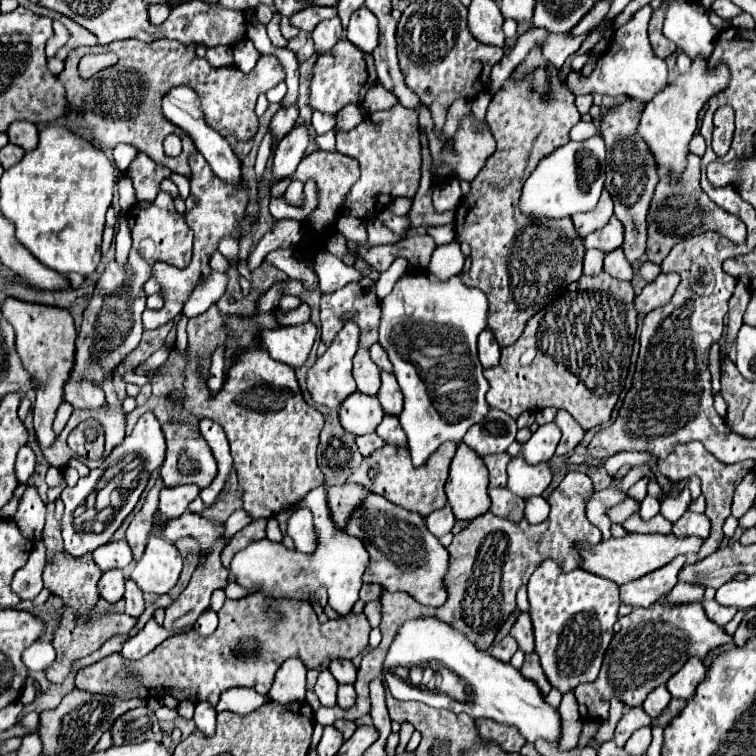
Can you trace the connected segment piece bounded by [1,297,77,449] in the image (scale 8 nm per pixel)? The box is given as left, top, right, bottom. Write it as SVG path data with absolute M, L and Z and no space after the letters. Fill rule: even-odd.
M7 297L3 301L1 313L15 329L15 347L17 347L17 353L25 371L35 381L39 381L41 389L37 389L37 399L33 407L33 423L35 423L35 433L37 433L41 449L47 449L57 439L51 425L53 425L57 407L63 403L63 385L67 381L67 373L71 371L73 357L75 357L77 331L75 331L73 317L67 309L41 305L41 303L29 303L29 301L21 301L15 297Z

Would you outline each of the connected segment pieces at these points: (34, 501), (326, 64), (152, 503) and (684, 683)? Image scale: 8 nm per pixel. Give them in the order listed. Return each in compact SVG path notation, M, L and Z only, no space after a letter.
M35 485L25 487L15 513L15 523L19 525L19 529L23 529L25 537L29 539L41 537L43 523L45 523L45 503L41 501Z
M341 39L339 45L335 45L335 49L327 55L319 55L313 69L311 69L311 77L309 77L309 107L313 111L321 111L321 113L329 113L329 115L337 115L345 105L355 103L361 105L367 93L367 79L369 79L369 71L375 69L373 63L373 55L371 55L371 69L367 63L367 53L363 53L359 47L351 45L351 41Z
M157 477L157 483L155 487L147 493L145 497L145 503L143 507L139 509L139 513L135 513L133 521L129 523L129 529L127 529L127 543L133 551L133 559L137 561L143 551L145 551L145 545L147 545L147 537L151 533L151 527L153 527L153 515L157 511L157 503L159 503L159 491L163 489L163 479Z
M689 659L667 683L667 689L677 699L691 699L699 681L707 677L707 667L699 659Z

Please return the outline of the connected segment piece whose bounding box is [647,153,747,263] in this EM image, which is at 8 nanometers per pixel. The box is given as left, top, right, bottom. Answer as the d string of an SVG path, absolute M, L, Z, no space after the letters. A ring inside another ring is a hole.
M691 153L689 163L687 163L687 173L683 173L683 181L679 181L679 185L671 185L667 181L667 177L659 179L653 201L651 201L649 217L647 217L647 221L649 221L647 257L653 263L661 263L667 257L667 253L671 251L671 247L677 245L679 241L693 237L693 235L701 235L705 231L717 231L737 245L745 243L745 239L747 239L745 225L739 221L739 217L719 209L713 201L709 201L709 197L703 193L703 189L699 185L699 175L701 175L701 157Z

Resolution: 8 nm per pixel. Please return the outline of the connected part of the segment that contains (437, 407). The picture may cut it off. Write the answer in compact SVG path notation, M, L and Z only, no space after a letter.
M418 271L406 273L405 277L395 283L393 291L381 301L381 309L383 315L379 327L379 343L389 353L389 359L395 367L393 373L405 395L405 407L399 415L399 421L409 439L413 465L421 467L441 443L461 443L467 429L479 423L489 411L485 401L489 383L483 377L483 367L477 357L477 337L487 325L487 299L479 289L463 285L461 279L449 279L443 283L427 271Z

